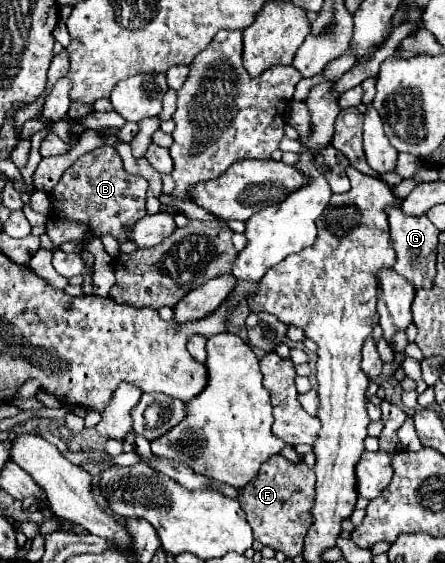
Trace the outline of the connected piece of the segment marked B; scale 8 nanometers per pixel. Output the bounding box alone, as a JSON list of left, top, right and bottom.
[49,146,147,244]

